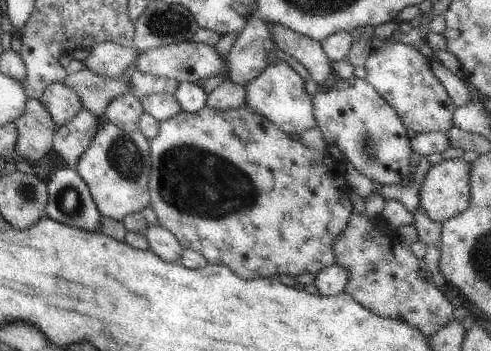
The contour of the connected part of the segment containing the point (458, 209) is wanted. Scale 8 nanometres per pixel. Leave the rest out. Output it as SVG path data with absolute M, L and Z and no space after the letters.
M461 158L444 159L432 165L419 188L419 202L436 222L442 223L468 210L471 201L471 164Z

